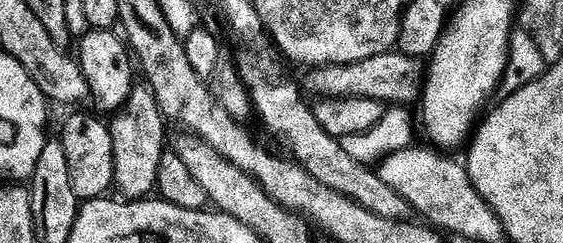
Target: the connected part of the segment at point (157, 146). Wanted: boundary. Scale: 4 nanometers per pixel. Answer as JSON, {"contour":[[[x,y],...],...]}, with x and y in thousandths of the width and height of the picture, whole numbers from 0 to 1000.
{"contour":[[[238,370],[229,420],[199,477],[201,613],[206,671],[211,675],[211,786],[274,790],[281,737],[282,650],[297,617],[297,556],[286,527],[290,477],[270,374]]]}

